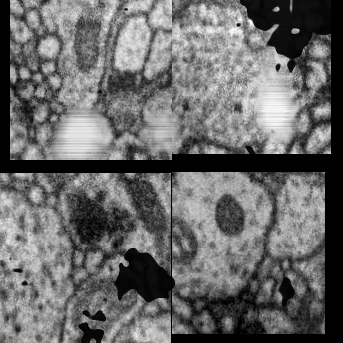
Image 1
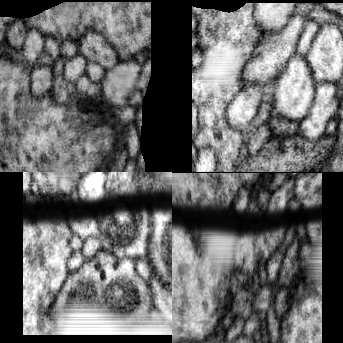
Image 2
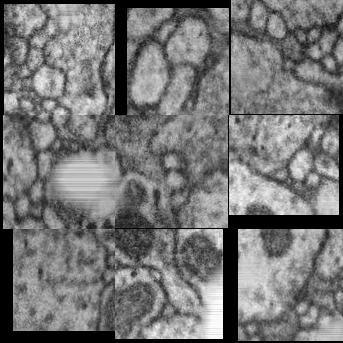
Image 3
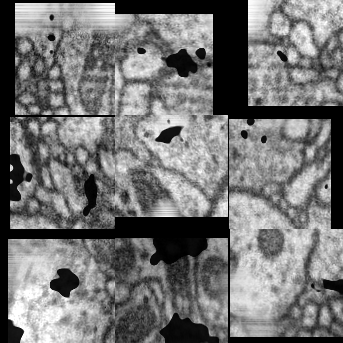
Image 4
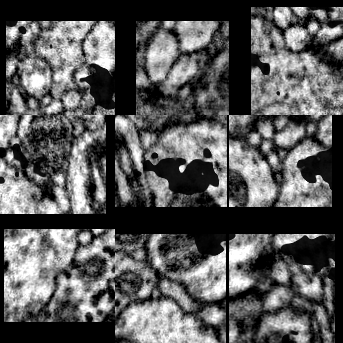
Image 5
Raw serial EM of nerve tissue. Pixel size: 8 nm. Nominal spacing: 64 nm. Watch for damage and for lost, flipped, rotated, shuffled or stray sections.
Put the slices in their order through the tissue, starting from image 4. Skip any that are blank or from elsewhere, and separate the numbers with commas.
4, 1, 3, 2, 5

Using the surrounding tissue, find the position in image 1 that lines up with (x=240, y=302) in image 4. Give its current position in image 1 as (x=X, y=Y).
(x=208, y=284)

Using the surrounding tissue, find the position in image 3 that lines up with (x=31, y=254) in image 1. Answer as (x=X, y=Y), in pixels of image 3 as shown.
(x=61, y=270)

